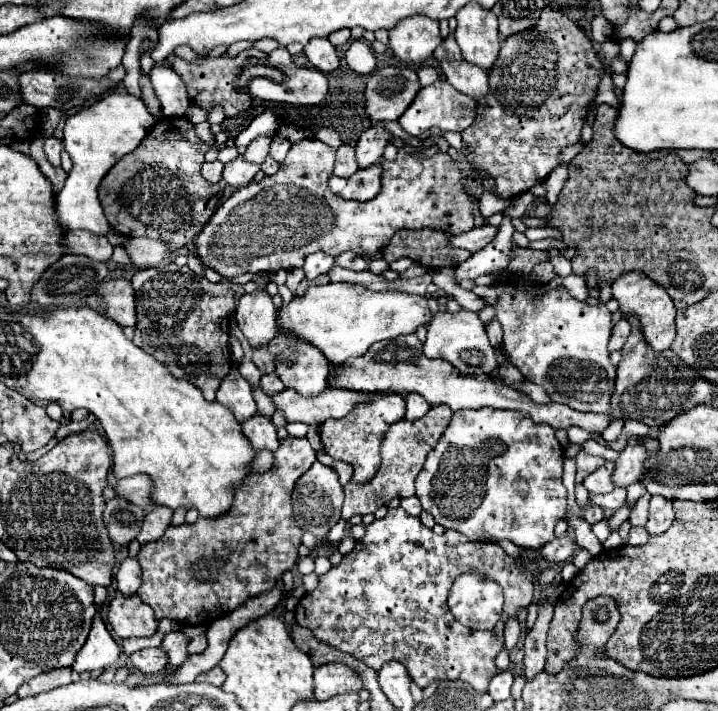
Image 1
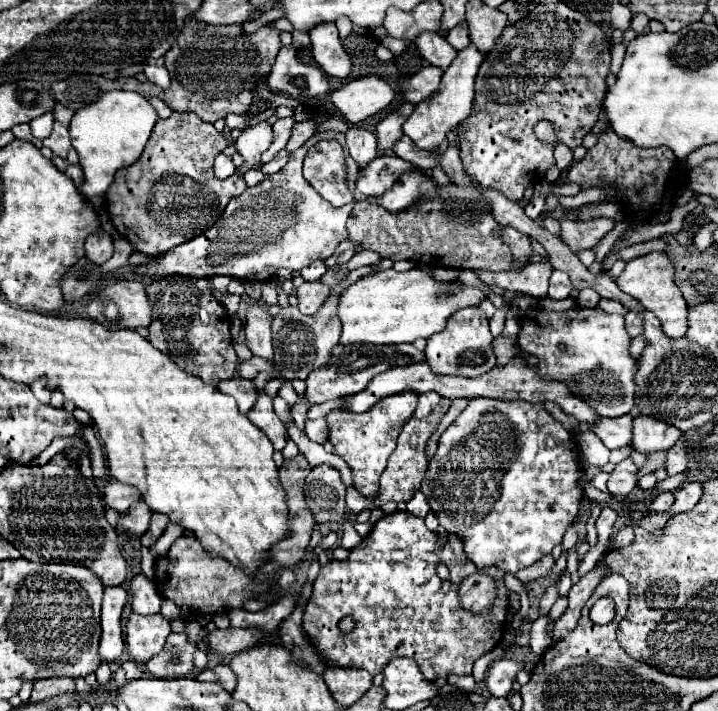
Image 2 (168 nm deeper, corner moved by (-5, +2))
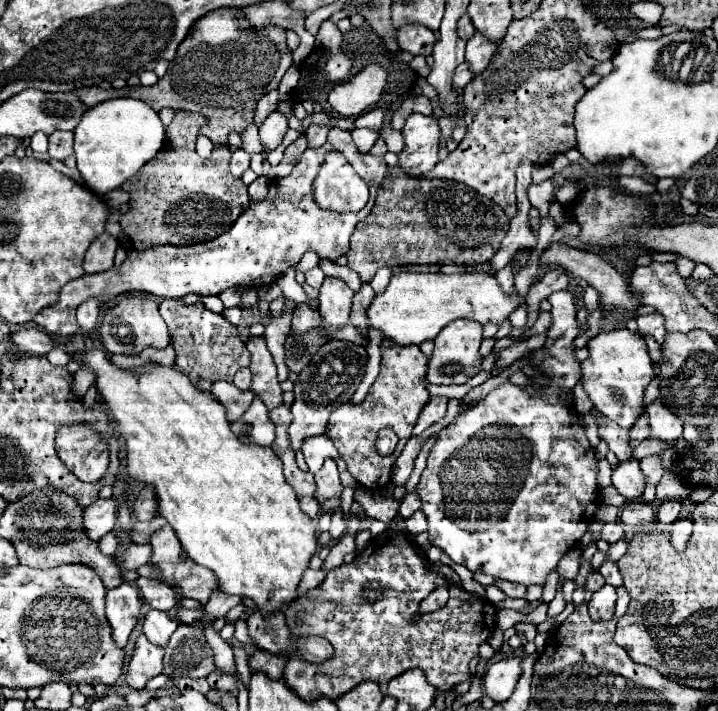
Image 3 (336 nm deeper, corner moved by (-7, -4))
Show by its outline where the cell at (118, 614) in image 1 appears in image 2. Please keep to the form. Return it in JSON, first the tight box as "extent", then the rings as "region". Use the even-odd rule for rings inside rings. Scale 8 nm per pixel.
{"extent":[126,613,170,663],"region":[[[130,613],[126,623],[126,643],[128,653],[134,661],[146,663],[150,657],[162,651],[166,637],[170,635],[170,623],[154,613],[150,617],[142,617],[140,613]]]}

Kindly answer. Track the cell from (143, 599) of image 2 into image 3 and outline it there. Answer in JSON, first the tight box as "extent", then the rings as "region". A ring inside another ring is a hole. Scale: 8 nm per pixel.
{"extent":[144,609,178,647],"region":[[[150,609],[146,619],[144,619],[144,635],[146,639],[150,639],[150,643],[158,645],[158,647],[166,647],[170,635],[176,631],[178,623],[174,619],[168,617],[166,611],[158,611],[158,609]]]}

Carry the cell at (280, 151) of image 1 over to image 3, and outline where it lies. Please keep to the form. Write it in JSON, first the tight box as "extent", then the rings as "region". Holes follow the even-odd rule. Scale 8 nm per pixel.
{"extent":[306,125,332,147],"region":[[[310,125],[308,131],[306,131],[306,137],[308,137],[308,145],[310,147],[320,147],[326,143],[326,135],[332,127],[322,127],[322,125]]]}

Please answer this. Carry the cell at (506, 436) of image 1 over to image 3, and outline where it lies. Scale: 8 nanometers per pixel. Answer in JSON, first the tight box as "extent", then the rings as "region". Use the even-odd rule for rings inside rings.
{"extent":[416,291,600,587],"region":[[[556,291],[548,301],[554,321],[544,345],[546,355],[534,367],[548,381],[532,381],[530,387],[504,381],[482,401],[460,413],[440,431],[416,485],[416,493],[422,501],[420,511],[424,511],[428,519],[428,535],[434,547],[440,547],[454,563],[474,573],[482,571],[524,587],[546,585],[548,573],[554,571],[568,549],[584,537],[600,505],[594,447],[584,433],[582,419],[570,409],[572,397],[562,397],[564,391],[572,393],[580,379],[580,361],[574,355],[574,339],[578,337],[576,307],[570,291]]]}

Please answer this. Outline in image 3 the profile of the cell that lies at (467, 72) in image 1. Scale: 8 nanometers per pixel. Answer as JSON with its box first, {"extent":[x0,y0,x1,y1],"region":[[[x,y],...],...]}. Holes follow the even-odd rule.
{"extent":[396,23,434,55],"region":[[[406,23],[404,27],[396,29],[396,39],[402,51],[408,51],[412,55],[432,55],[434,47],[434,33],[424,25]]]}

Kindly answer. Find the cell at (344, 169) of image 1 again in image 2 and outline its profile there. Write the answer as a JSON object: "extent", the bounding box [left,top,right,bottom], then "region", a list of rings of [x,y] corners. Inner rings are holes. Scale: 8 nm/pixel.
{"extent":[346,127,376,165],"region":[[[350,127],[346,131],[346,147],[358,165],[366,165],[376,157],[376,137],[366,129]]]}

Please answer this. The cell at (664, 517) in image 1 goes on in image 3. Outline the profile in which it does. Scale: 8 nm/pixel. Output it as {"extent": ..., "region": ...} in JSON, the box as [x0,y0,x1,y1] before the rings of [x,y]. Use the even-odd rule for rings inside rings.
{"extent":[658,499,682,523],"region":[[[676,499],[666,501],[666,503],[662,503],[660,509],[658,509],[658,517],[660,517],[662,523],[672,523],[672,521],[678,519],[680,509],[682,509],[682,503],[680,503],[680,501],[676,501]]]}

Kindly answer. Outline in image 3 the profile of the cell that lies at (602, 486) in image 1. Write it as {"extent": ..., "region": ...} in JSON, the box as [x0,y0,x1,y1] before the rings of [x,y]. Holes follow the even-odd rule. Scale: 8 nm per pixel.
{"extent":[612,459,646,499],"region":[[[636,459],[624,461],[620,463],[614,473],[612,473],[612,485],[618,489],[620,495],[624,495],[626,499],[636,499],[644,493],[646,481],[644,475],[640,471],[640,465]]]}

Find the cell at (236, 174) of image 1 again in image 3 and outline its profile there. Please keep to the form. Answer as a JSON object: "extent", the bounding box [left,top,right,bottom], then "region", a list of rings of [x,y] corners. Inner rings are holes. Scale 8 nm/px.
{"extent":[260,111,288,151],"region":[[[280,111],[270,113],[268,119],[260,127],[260,139],[262,139],[262,145],[266,147],[266,151],[276,149],[280,145],[280,141],[284,139],[286,131],[288,131],[286,115],[280,113]]]}

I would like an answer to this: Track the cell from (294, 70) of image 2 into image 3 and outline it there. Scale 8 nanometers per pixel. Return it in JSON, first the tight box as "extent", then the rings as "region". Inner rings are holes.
{"extent":[254,91,280,127],"region":[[[270,91],[268,95],[264,95],[264,99],[260,99],[258,107],[256,107],[256,115],[254,115],[254,123],[260,127],[260,123],[264,123],[264,119],[276,111],[278,107],[278,99],[280,99],[280,93],[278,91]]]}

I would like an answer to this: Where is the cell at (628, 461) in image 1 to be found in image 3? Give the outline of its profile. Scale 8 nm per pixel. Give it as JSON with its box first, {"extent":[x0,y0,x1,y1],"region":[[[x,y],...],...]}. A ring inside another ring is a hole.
{"extent":[646,399,682,441],"region":[[[654,399],[648,407],[646,413],[650,415],[650,429],[654,437],[660,437],[664,441],[676,441],[682,435],[682,423],[660,403],[660,399]]]}

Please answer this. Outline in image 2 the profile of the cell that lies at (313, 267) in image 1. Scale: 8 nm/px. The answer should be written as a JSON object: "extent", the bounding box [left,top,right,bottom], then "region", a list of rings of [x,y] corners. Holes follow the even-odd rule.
{"extent":[300,261,326,281],"region":[[[314,261],[314,263],[310,263],[306,269],[302,269],[300,271],[300,275],[304,277],[304,281],[318,281],[324,273],[326,273],[326,263],[324,261]]]}

